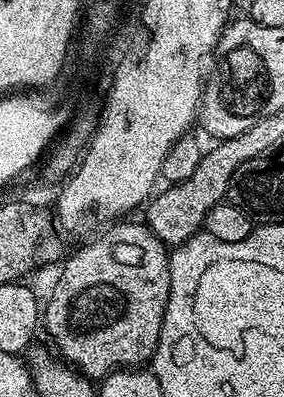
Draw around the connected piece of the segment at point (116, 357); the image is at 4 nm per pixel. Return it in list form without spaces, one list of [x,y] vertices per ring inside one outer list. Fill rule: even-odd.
[[[122,220],[111,230],[103,232],[99,238],[91,240],[87,246],[82,246],[66,263],[62,266],[62,271],[58,274],[58,283],[54,286],[54,291],[50,294],[50,299],[44,302],[44,330],[50,333],[50,338],[54,341],[53,349],[69,365],[73,366],[80,374],[85,374],[91,380],[101,380],[114,373],[116,370],[125,370],[127,368],[138,368],[143,364],[149,363],[156,352],[156,344],[160,340],[160,328],[164,324],[164,312],[168,304],[168,296],[170,295],[170,254],[168,247],[163,244],[158,237],[152,233],[149,226],[138,222],[126,222],[130,220]]]

